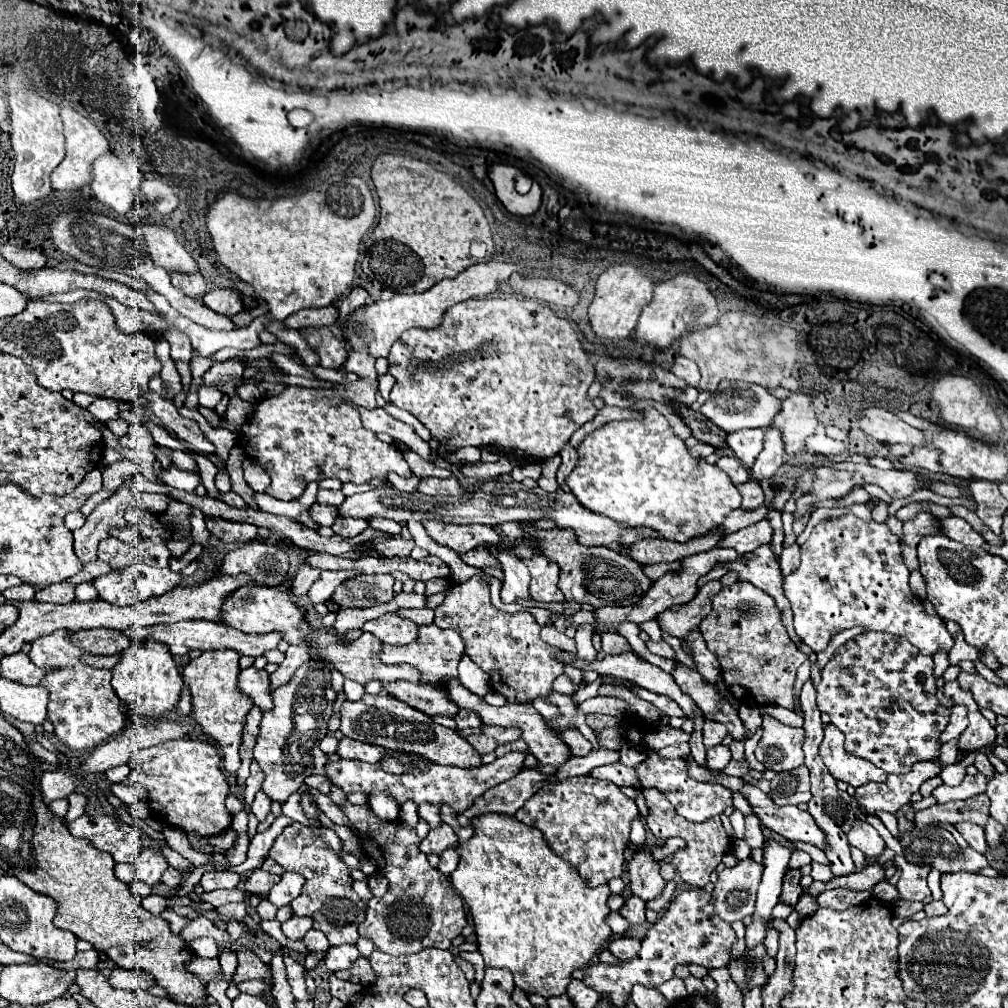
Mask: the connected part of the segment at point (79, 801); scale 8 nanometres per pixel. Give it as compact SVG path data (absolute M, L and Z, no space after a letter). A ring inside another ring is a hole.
M72 793L72 795L68 797L68 801L70 801L70 811L68 811L68 815L64 817L64 823L66 823L66 825L72 823L76 817L80 817L80 815L84 813L86 797L84 797L84 795L78 795L78 793Z

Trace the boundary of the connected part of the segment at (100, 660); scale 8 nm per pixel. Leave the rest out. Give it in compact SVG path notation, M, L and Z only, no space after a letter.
M110 655L110 657L88 657L88 663L94 667L108 667L112 669L118 663L120 655Z

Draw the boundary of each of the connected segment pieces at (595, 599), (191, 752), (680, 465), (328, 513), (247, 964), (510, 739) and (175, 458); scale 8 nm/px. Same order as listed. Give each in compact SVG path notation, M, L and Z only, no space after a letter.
M532 527L526 529L528 537L532 537L540 545L542 555L560 565L558 587L562 589L566 601L590 603L594 607L636 605L652 585L652 581L644 575L642 567L634 559L620 555L618 551L608 547L584 547L576 541L576 535L570 529L550 531L534 531Z
M164 741L160 745L140 749L130 757L130 773L124 783L148 789L148 805L152 809L152 817L156 817L160 823L176 825L184 831L196 831L198 835L216 835L230 827L232 821L224 807L224 799L230 789L220 769L220 757L220 749L208 741Z
M654 407L644 409L642 421L610 421L596 429L582 441L578 455L578 465L568 475L566 483L586 509L608 515L622 525L648 525L660 531L664 539L688 541L692 537L700 537L718 527L732 509L740 507L742 497L730 483L728 475L722 473L716 465L692 457L684 441L674 435L666 417Z
M314 503L312 507L310 507L310 517L318 523L318 525L332 525L334 523L334 519L336 519L336 515L338 515L338 509L336 507L332 507L332 505L320 505L320 503Z
M238 949L236 951L238 955L238 967L236 967L236 973L232 975L230 979L230 987L228 987L228 997L231 1000L236 999L240 995L240 989L238 985L242 981L250 981L250 979L264 979L268 983L268 979L272 979L270 975L270 965L264 965L252 951L248 949Z
M482 727L482 733L488 735L488 737L494 737L498 745L504 745L504 743L514 743L516 739L520 739L520 731L518 729L510 729L510 727Z
M154 445L152 447L154 451L160 451L164 455L168 455L172 459L172 465L182 469L182 471L190 471L190 473L200 473L198 469L198 463L192 459L192 455L188 455L186 451L178 451L178 449L168 449L168 447L162 447L162 445Z

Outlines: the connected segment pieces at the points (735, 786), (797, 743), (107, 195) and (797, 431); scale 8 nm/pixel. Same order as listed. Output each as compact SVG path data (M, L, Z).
M686 757L686 759L688 759L688 773L690 773L690 777L694 777L696 781L714 781L714 783L724 785L724 787L730 789L730 791L740 791L740 793L744 793L744 797L750 801L754 813L764 821L764 825L768 825L768 827L774 829L776 833L784 835L784 837L790 839L790 841L802 841L802 843L816 845L818 849L822 849L822 847L826 845L824 833L820 833L820 827L816 825L816 821L812 821L812 815L810 815L808 811L802 811L802 809L792 807L792 805L780 807L780 805L776 805L766 793L762 793L762 791L760 791L758 787L754 787L754 785L744 783L740 777L728 777L728 775L724 775L724 773L716 773L716 775L714 775L714 773L710 773L708 769L704 769L704 767L700 767L698 763L694 763L690 757Z
M764 715L764 735L756 747L756 759L770 771L790 771L804 763L802 743L804 729L782 725L770 715Z
M106 153L94 161L92 169L94 179L90 187L96 197L118 215L126 215L128 207L132 207L140 195L142 175L136 163L126 163L124 159Z
M792 393L782 401L780 411L772 419L772 425L780 429L786 455L798 455L804 451L804 441L814 433L816 417L812 397L804 393Z

